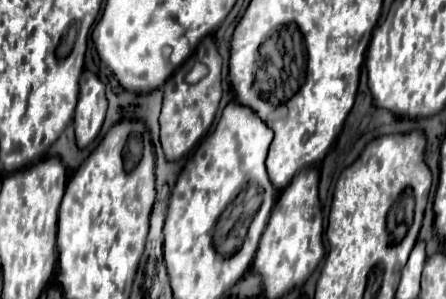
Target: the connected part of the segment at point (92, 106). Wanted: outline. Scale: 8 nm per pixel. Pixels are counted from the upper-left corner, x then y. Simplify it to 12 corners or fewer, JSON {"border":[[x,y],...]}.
{"border":[[80,77],[74,115],[76,145],[86,149],[106,117],[104,83]]}

